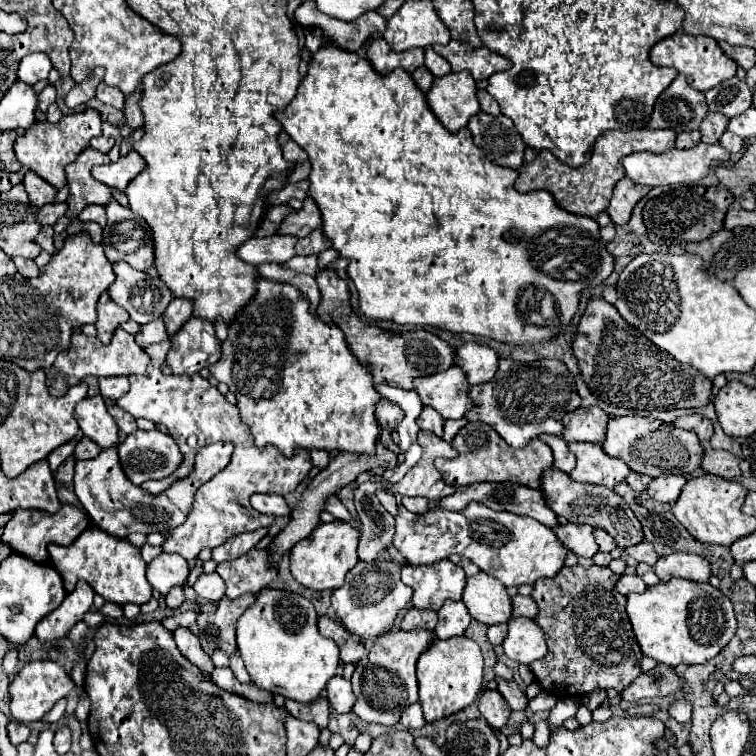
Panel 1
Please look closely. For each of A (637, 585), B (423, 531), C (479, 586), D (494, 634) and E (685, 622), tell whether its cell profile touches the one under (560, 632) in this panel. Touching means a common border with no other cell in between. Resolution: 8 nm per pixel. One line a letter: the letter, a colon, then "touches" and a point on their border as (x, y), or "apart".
A: touches (619, 591)
B: touches (549, 577)
C: apart
D: apart
E: touches (632, 627)

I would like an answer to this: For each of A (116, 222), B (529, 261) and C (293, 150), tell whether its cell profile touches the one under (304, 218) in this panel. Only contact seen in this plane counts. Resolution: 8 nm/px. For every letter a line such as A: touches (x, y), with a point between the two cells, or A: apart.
A: apart
B: touches (318, 209)
C: apart

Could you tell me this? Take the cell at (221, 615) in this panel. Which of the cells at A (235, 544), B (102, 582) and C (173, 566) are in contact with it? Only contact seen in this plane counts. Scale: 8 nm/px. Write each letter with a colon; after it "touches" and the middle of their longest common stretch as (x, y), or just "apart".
A: apart
B: apart
C: apart

